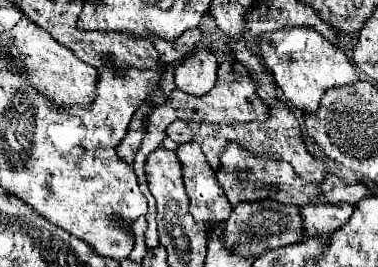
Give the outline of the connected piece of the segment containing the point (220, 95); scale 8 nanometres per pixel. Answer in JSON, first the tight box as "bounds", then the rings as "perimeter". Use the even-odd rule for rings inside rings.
{"bounds":[135,61,267,247],"perimeter":[[[223,61],[219,65],[219,73],[217,73],[217,83],[215,87],[203,95],[203,97],[193,97],[193,95],[187,95],[179,89],[173,89],[171,97],[167,103],[163,105],[157,105],[153,109],[153,113],[149,115],[149,125],[147,125],[147,135],[139,147],[139,153],[135,155],[135,175],[139,179],[139,187],[141,187],[141,193],[147,197],[149,201],[149,213],[147,213],[147,233],[145,233],[145,243],[149,247],[155,247],[159,243],[157,239],[157,227],[155,227],[155,217],[157,217],[157,211],[155,211],[155,197],[151,195],[149,191],[149,185],[147,185],[147,175],[145,175],[145,159],[151,151],[155,151],[161,141],[163,141],[163,131],[167,125],[171,125],[173,121],[195,121],[195,123],[221,123],[221,125],[231,125],[231,123],[245,123],[245,121],[265,121],[267,119],[267,105],[263,105],[263,99],[257,95],[257,89],[255,89],[255,79],[251,77],[251,73],[247,73],[247,67],[241,65],[239,61]]]}

